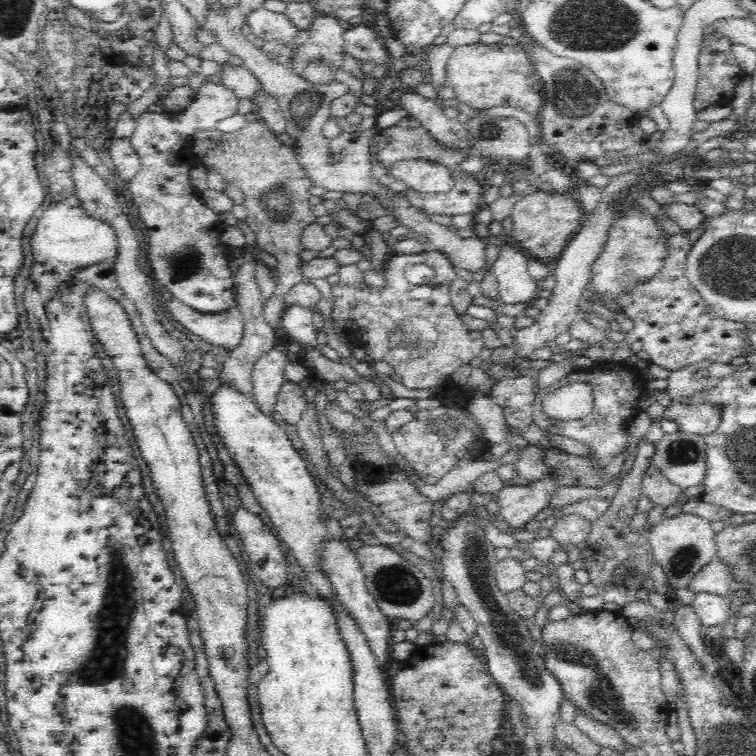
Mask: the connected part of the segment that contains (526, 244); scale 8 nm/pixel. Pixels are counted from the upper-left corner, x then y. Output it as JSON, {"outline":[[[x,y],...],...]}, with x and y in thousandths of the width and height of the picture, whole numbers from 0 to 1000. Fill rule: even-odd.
{"outline":[[[714,253],[708,258],[685,261],[675,283],[679,294],[676,317],[694,336],[712,341],[717,347],[731,348],[767,303],[771,286],[767,266],[739,254]]]}

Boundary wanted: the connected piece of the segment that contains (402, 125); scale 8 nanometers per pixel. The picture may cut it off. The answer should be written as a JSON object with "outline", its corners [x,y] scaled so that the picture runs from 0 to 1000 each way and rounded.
{"outline":[[[536,156],[517,169],[503,172],[489,197],[489,204],[501,202],[504,214],[512,222],[528,212],[548,206],[587,209],[587,214],[614,214],[620,208],[612,198],[597,196],[575,185],[561,167],[545,156]]]}

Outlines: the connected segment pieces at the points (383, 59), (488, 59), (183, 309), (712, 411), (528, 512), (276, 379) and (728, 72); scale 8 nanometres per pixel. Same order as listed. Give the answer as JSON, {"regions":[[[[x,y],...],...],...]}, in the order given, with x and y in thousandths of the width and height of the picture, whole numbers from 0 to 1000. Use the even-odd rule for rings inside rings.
{"regions":[[[[471,32],[464,37],[458,34],[454,67],[480,83],[495,81],[497,85],[511,86],[516,79],[508,56],[500,50],[497,42],[479,32]]],[[[660,56],[643,61],[631,57],[601,63],[589,98],[590,114],[598,116],[607,135],[619,138],[622,143],[640,147],[651,140],[677,140],[709,153],[718,142],[714,104],[704,91],[700,73],[687,58],[667,61]]],[[[233,396],[222,399],[222,413],[251,442],[257,442],[267,452],[286,458],[296,466],[310,466],[320,452],[321,423],[313,407],[299,415],[288,415],[288,418],[265,415]]],[[[889,530],[885,537],[870,542],[870,552],[892,556],[902,573],[935,575],[944,571],[954,557],[951,538],[929,534],[909,540],[898,532]]],[[[725,627],[718,631],[718,635],[698,640],[698,643],[688,642],[683,646],[667,643],[665,648],[656,655],[659,655],[661,664],[660,677],[664,679],[668,692],[681,702],[693,701],[697,690],[708,688],[709,680],[717,677],[717,675],[728,668],[730,655],[735,649],[735,646],[738,644],[733,639],[733,634]]],[[[360,460],[352,471],[347,471],[333,487],[335,515],[332,524],[352,550],[360,550],[365,545],[370,513],[376,508],[376,489],[378,489],[378,466],[369,460]]],[[[948,42],[933,48],[930,52],[925,75],[923,108],[917,138],[921,146],[929,146],[947,138],[958,139],[964,136],[974,114],[984,104],[985,98],[972,79],[968,61],[968,54]]]]}

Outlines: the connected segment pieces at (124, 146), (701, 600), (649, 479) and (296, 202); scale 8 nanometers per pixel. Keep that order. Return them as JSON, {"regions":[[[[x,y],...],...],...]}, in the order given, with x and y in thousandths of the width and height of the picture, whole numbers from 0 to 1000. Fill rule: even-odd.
{"regions":[[[[149,183],[144,201],[155,238],[165,245],[172,243],[183,230],[187,217],[171,184]]],[[[926,783],[915,804],[926,817],[931,831],[955,831],[968,815],[968,804],[960,790]]],[[[862,615],[851,634],[849,649],[860,660],[862,673],[857,679],[856,698],[861,700],[870,689],[880,685],[878,676],[890,669],[901,656],[902,648],[889,642],[868,616]]],[[[327,160],[325,165],[312,175],[291,177],[286,193],[263,210],[274,228],[295,235],[298,246],[310,246],[320,254],[321,274],[325,278],[324,294],[340,312],[343,331],[353,331],[365,340],[366,351],[361,361],[368,366],[366,380],[348,407],[353,427],[361,435],[370,431],[378,413],[372,392],[398,373],[399,345],[396,335],[401,328],[397,315],[399,306],[414,296],[417,290],[407,270],[407,251],[414,243],[402,233],[385,197],[374,196],[365,181],[349,160]]]]}

